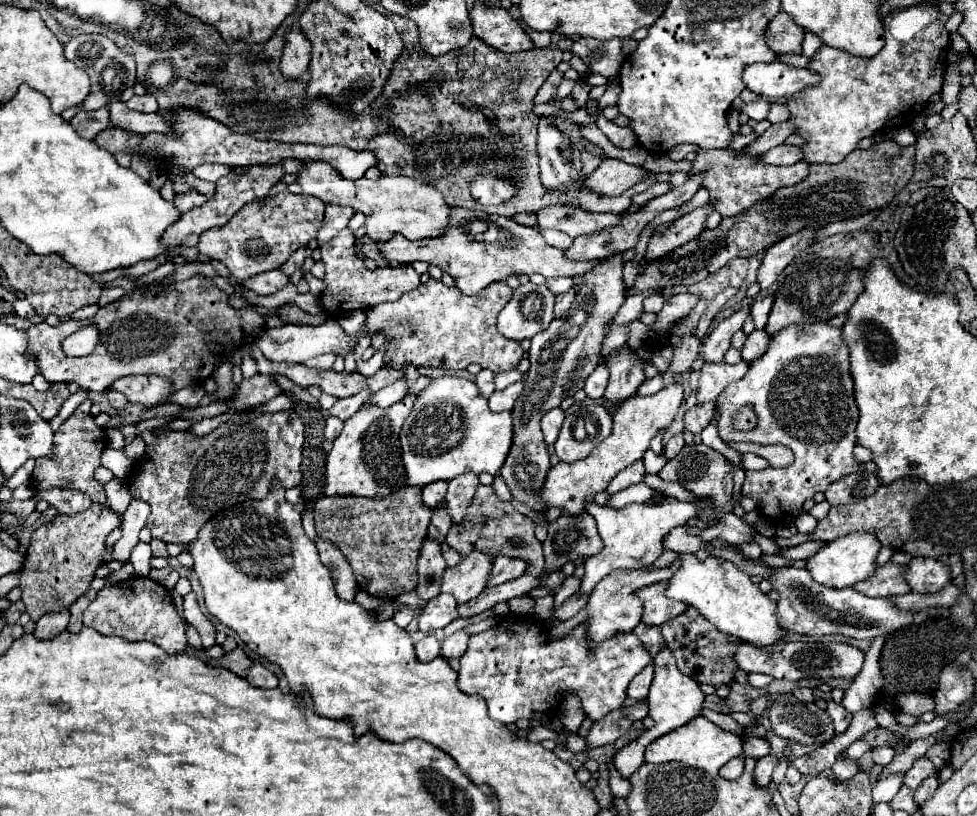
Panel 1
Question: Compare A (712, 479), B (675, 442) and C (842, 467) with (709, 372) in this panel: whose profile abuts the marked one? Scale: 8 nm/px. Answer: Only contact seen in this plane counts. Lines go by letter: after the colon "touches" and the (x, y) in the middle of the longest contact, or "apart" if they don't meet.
A: apart
B: apart
C: touches (731, 382)

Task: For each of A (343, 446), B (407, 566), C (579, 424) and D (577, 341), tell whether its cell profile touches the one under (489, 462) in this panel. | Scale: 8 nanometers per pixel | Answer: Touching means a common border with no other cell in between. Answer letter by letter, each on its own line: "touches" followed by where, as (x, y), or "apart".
A: touches (399, 440)
B: touches (413, 485)
C: apart
D: touches (511, 440)

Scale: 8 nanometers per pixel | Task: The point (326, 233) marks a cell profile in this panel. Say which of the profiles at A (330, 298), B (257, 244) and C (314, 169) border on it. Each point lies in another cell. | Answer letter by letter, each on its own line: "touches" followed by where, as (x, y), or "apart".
A: touches (332, 237)
B: touches (322, 220)
C: touches (342, 205)

